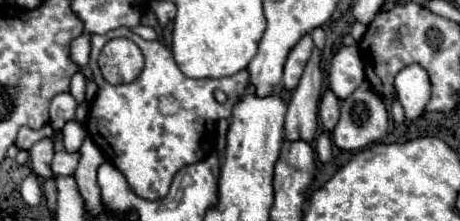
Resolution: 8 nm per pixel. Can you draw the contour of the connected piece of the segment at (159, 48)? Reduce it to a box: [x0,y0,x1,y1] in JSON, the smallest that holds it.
[87,21,249,199]

